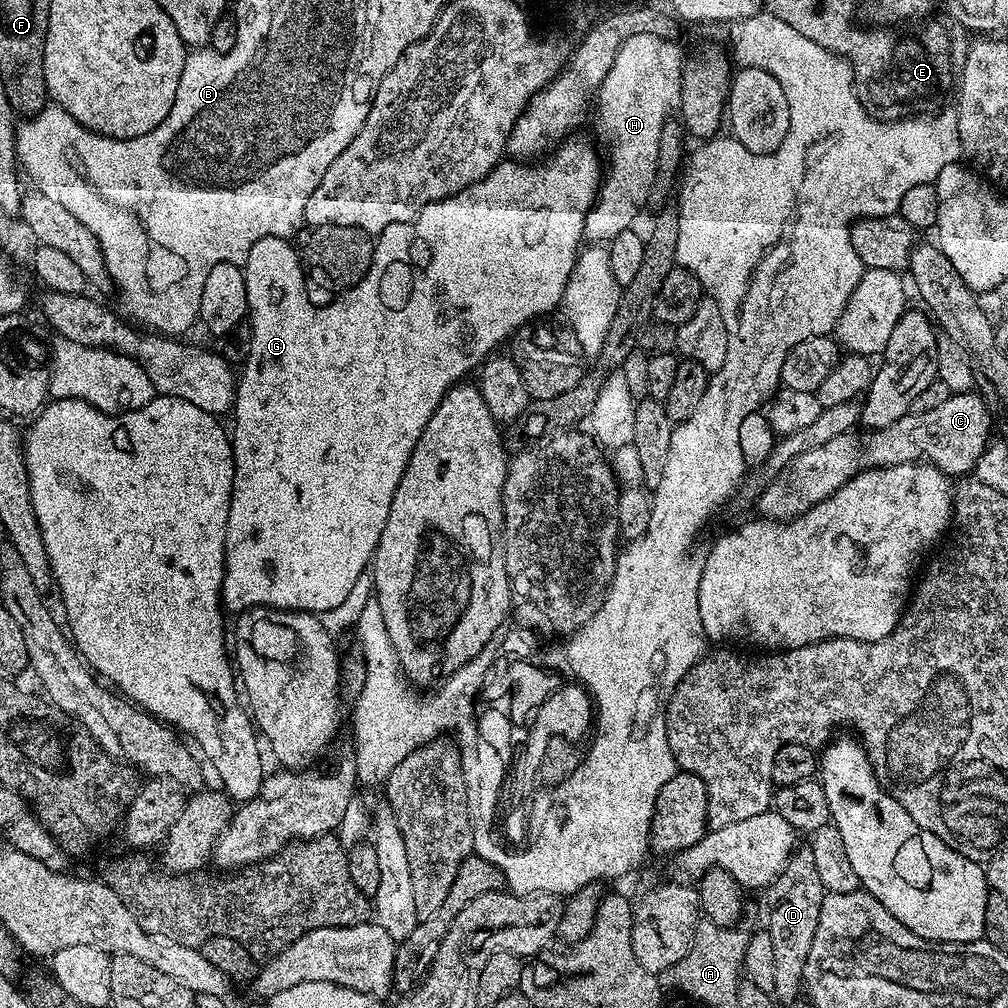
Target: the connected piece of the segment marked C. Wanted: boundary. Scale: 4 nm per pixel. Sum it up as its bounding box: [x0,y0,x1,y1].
[754,391,994,522]

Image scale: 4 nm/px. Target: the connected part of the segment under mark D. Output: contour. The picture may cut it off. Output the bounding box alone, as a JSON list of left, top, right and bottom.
[766,847,825,1002]

